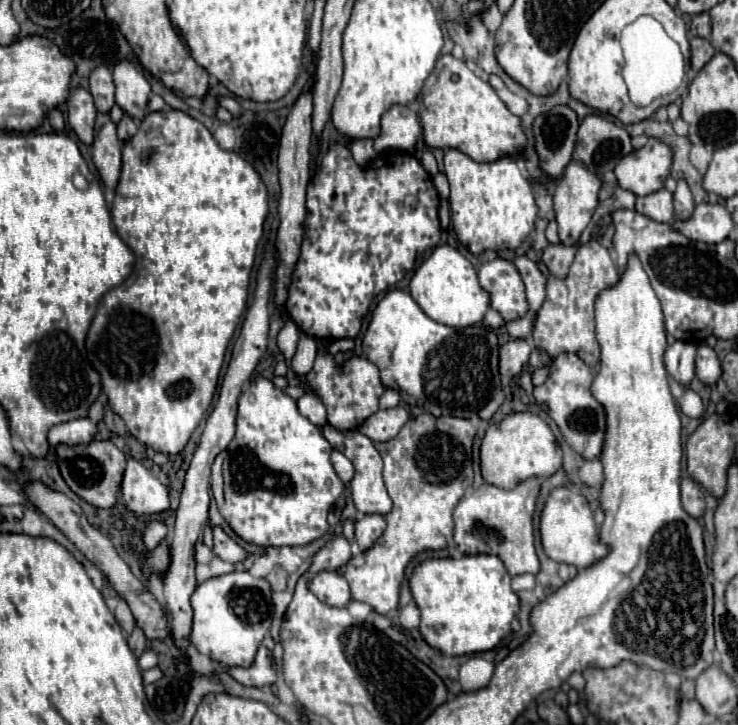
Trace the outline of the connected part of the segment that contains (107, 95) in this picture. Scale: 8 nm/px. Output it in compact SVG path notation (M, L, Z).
M97 68L89 76L89 90L99 112L111 112L115 106L115 84L109 68Z

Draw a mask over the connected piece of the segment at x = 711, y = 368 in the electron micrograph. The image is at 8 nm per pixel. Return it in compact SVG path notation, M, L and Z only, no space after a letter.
M701 344L697 348L697 378L703 384L711 386L719 380L719 374L721 374L721 362L719 362L715 350Z

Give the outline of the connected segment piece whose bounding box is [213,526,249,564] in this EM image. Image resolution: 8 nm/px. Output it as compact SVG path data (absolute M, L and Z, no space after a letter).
M219 526L213 528L213 542L215 542L213 552L215 552L223 562L239 564L239 562L243 562L243 560L249 556L249 554L247 554L235 540L231 540L231 538L223 532L223 528L219 528Z

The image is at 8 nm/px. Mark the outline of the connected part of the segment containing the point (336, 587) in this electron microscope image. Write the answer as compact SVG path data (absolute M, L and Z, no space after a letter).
M319 572L315 580L311 580L309 588L327 606L345 608L351 602L351 588L341 572Z

